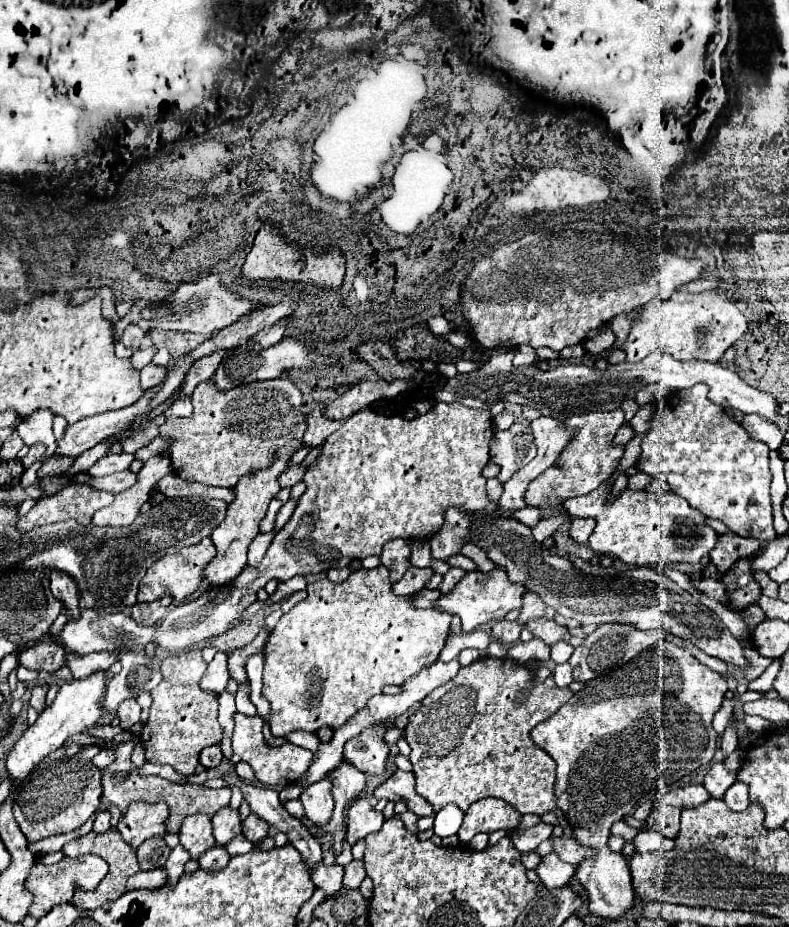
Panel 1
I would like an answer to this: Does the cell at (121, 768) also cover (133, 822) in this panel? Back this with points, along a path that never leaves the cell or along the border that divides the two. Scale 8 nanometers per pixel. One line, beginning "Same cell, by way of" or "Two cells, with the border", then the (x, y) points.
Two cells, with the border (121, 819), (125, 818), (125, 814), (131, 804), (158, 804), (159, 802), (164, 802), (169, 806), (169, 817), (164, 823), (166, 833)

